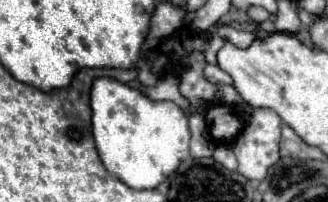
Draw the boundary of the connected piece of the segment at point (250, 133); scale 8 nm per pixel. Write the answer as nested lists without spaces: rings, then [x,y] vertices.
[[[270,108],[254,110],[250,124],[232,142],[232,150],[238,158],[238,172],[242,176],[246,176],[248,180],[258,180],[258,182],[266,178],[268,168],[280,160],[280,152],[278,152],[280,130],[282,130],[282,120],[276,116],[276,112],[272,112]]]

